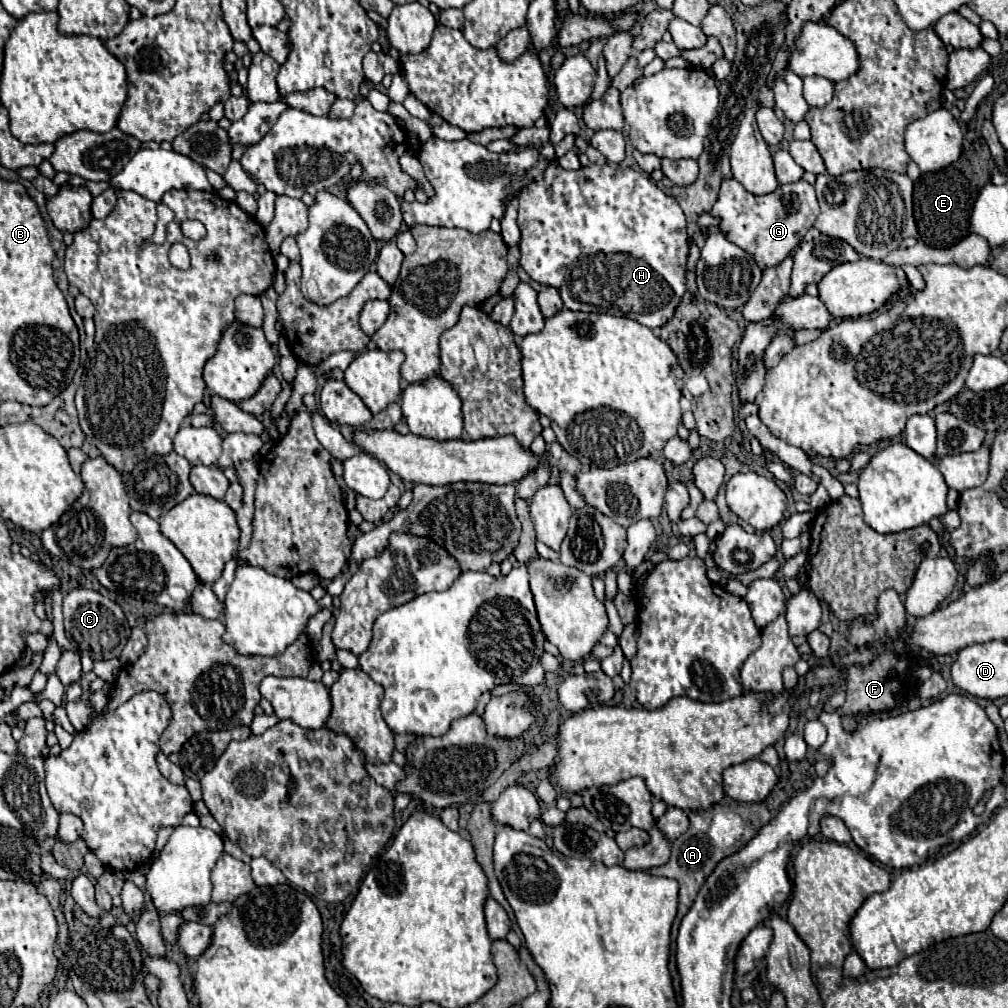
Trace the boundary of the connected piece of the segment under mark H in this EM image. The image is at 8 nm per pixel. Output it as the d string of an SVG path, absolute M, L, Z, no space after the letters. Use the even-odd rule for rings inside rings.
M552 161L540 179L522 189L518 199L518 227L522 231L520 267L540 285L556 287L566 309L628 317L650 329L664 327L674 317L674 311L686 293L690 239L684 211L678 207L676 199L660 191L652 179L630 167L622 169L608 163L566 171ZM588 281L594 281L594 289L588 289Z

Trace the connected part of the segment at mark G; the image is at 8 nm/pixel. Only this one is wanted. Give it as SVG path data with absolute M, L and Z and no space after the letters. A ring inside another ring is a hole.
M730 177L722 179L718 201L708 213L720 219L720 233L730 239L730 243L750 251L750 255L758 259L758 267L766 271L780 265L814 225L818 215L818 201L814 187L802 179L798 183L778 185L776 191L766 195L752 195L736 179Z

